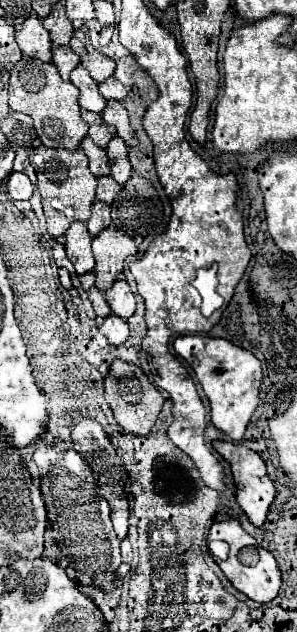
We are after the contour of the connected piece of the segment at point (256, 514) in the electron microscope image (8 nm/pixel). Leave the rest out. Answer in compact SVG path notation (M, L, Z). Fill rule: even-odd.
M213 441L213 447L215 451L231 465L231 473L233 473L233 481L235 481L235 499L239 503L239 507L243 509L243 513L247 515L247 519L255 525L255 527L261 527L265 523L265 517L269 513L269 507L275 499L275 487L267 475L267 469L265 469L265 463L263 459L243 447L243 445L233 445L233 443L227 443L227 441Z

